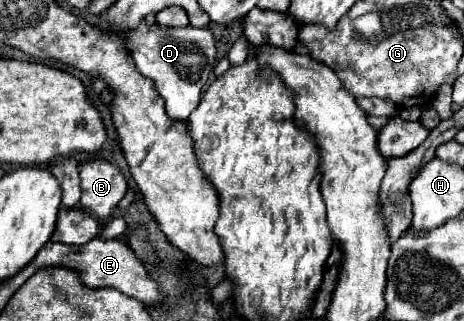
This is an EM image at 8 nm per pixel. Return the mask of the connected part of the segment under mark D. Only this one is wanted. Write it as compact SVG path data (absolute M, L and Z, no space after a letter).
M145 21L141 27L133 29L127 33L129 47L131 47L131 57L139 69L141 75L153 81L157 93L163 97L167 115L173 121L183 121L187 123L191 111L199 105L201 101L201 91L207 85L211 71L215 67L215 41L213 33L209 29L195 29L195 27L183 27L183 29L173 29L173 27L147 27Z

